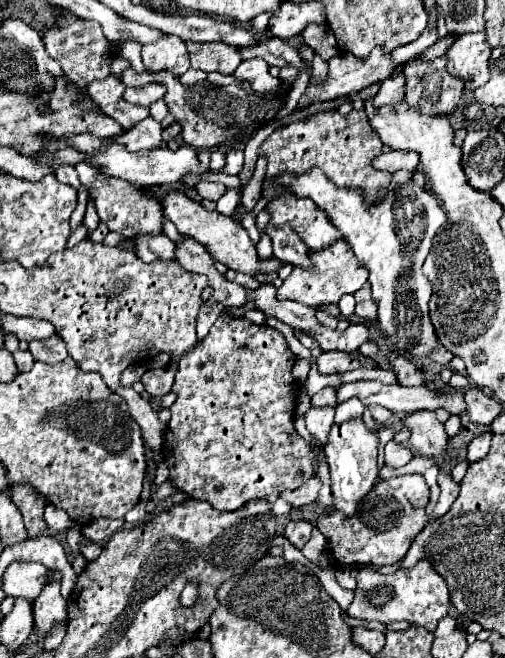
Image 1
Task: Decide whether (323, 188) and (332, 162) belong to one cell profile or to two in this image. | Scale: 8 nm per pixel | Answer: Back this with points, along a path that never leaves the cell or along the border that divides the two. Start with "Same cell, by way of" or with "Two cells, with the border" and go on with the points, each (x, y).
Two cells, with the border (269, 188), (276, 176), (285, 174), (298, 175), (318, 167), (324, 171), (324, 174), (336, 186), (351, 189), (359, 188), (368, 200), (377, 201)

